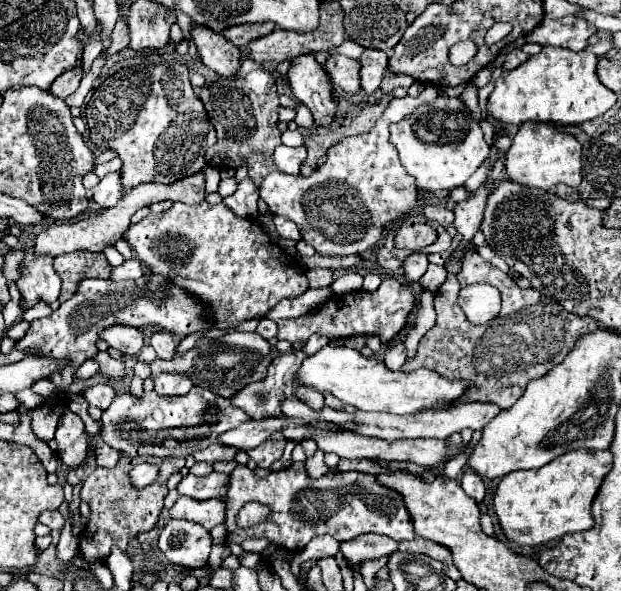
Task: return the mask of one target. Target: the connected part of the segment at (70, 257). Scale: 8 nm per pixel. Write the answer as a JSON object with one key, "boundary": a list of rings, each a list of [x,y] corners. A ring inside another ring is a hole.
{"boundary":[[[70,252],[54,258],[54,270],[62,280],[60,302],[68,300],[76,290],[82,278],[108,278],[112,266],[106,262],[104,254],[90,252]]]}

